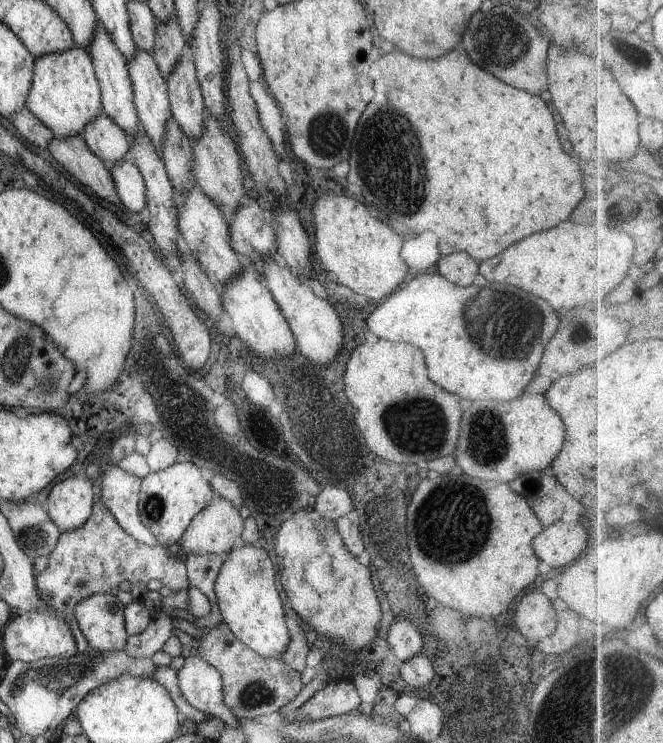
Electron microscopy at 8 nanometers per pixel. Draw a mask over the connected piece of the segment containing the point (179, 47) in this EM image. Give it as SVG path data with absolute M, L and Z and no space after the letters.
M177 18L156 25L156 38L152 56L164 78L170 76L186 47L186 38L180 30Z

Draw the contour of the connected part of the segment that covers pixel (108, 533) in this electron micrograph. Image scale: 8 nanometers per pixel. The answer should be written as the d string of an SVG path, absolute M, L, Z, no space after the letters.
M101 500L94 502L90 518L76 530L63 532L57 540L56 548L47 556L48 565L42 572L35 573L35 584L39 591L39 596L52 608L62 612L64 616L73 616L74 609L82 602L84 598L88 598L93 594L113 594L117 595L119 584L126 580L135 585L138 582L148 583L152 578L156 578L164 584L164 589L173 593L180 590L188 590L189 580L187 577L187 568L184 559L178 560L170 556L167 550L162 546L148 546L138 542L134 537L130 536L119 524L110 510L102 504Z

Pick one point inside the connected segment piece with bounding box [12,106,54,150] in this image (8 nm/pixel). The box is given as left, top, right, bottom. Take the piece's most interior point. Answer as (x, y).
(29, 127)

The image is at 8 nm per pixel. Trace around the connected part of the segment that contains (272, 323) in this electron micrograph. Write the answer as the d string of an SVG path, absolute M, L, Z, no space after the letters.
M243 263L242 272L230 282L226 282L224 290L220 293L222 305L225 307L224 312L230 314L236 334L240 336L240 340L244 340L246 346L254 350L254 354L264 358L282 358L296 350L297 346L286 317L264 283L263 276L260 276L260 272L254 268L254 264L245 266Z

